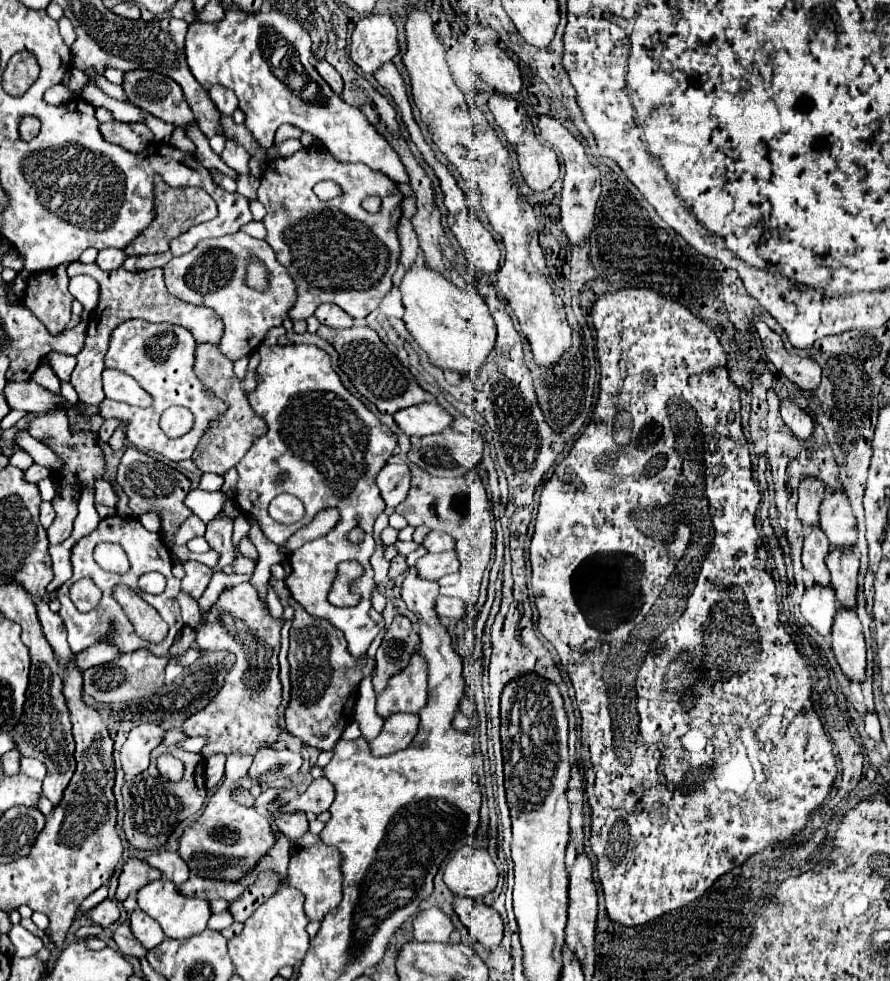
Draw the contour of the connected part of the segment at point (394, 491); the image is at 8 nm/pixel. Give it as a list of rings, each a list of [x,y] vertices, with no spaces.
[[[387,461],[377,475],[377,485],[381,489],[381,497],[389,507],[397,507],[409,491],[411,473],[403,461]]]

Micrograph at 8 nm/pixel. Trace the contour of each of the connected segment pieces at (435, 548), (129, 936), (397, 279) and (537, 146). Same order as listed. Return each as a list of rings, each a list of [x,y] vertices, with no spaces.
[[[429,531],[429,535],[423,541],[423,547],[431,553],[439,553],[439,551],[447,551],[455,547],[455,541],[449,533],[445,531]]]
[[[123,923],[123,925],[119,925],[119,927],[115,929],[113,939],[115,939],[115,943],[117,943],[117,947],[119,947],[119,951],[121,951],[123,955],[137,957],[137,959],[141,959],[141,957],[147,955],[147,951],[141,947],[141,943],[133,937],[133,933],[131,933],[131,929],[129,929],[127,923]]]
[[[401,217],[401,221],[399,221],[399,237],[401,237],[401,245],[403,245],[403,255],[401,255],[401,261],[399,261],[399,269],[397,269],[397,273],[393,275],[393,283],[395,283],[397,287],[399,287],[405,271],[411,269],[413,261],[417,261],[419,249],[421,249],[419,237],[417,237],[411,221],[405,219],[405,217]]]
[[[493,95],[487,105],[489,105],[489,111],[493,113],[497,125],[501,127],[505,139],[513,145],[513,149],[517,153],[519,169],[521,169],[521,175],[527,181],[527,185],[535,193],[547,191],[555,183],[555,179],[559,177],[559,159],[557,159],[557,153],[551,147],[547,147],[547,145],[543,145],[543,143],[537,141],[535,131],[533,131],[533,123],[529,121],[525,107],[517,99],[505,97],[505,95]]]

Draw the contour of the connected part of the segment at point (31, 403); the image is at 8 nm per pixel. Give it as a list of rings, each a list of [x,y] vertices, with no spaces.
[[[9,381],[3,389],[3,395],[5,395],[7,405],[11,409],[19,409],[19,411],[25,411],[25,413],[43,413],[45,409],[49,409],[53,405],[65,405],[69,411],[71,409],[81,411],[79,405],[75,405],[75,407],[67,405],[67,401],[63,397],[43,389],[35,381],[25,381],[25,383]]]

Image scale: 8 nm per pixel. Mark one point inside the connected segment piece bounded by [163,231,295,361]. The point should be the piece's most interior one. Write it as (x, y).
(212, 274)

